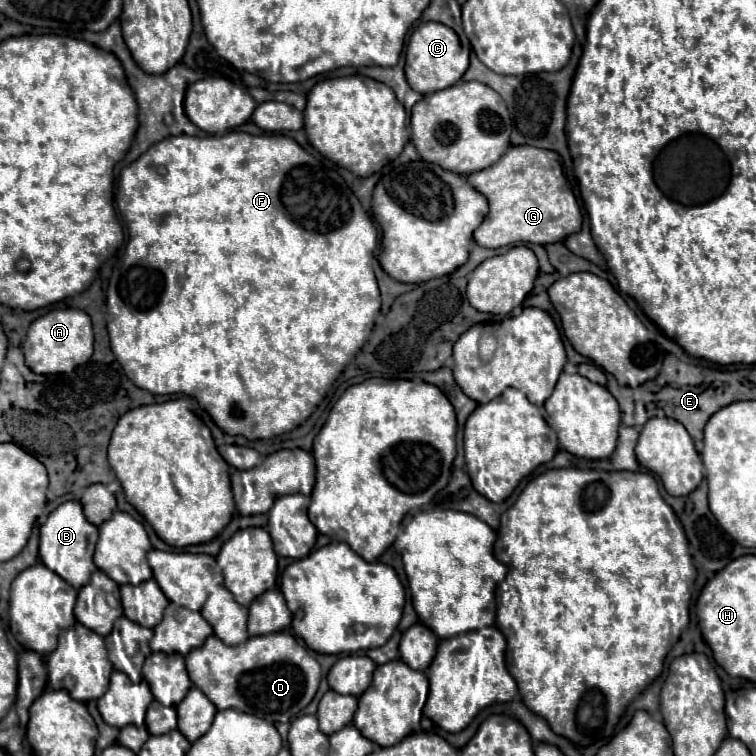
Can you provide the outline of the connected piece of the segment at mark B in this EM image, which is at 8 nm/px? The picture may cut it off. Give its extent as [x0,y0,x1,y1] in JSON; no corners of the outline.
[39,500,97,590]

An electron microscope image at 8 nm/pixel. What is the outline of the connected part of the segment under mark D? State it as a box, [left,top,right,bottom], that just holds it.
[185,632,321,724]

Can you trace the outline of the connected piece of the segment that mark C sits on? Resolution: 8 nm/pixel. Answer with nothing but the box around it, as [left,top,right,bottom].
[404,22,470,94]

